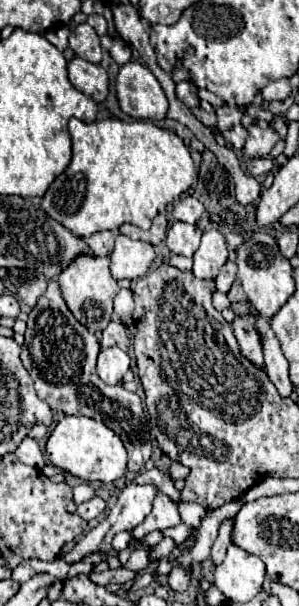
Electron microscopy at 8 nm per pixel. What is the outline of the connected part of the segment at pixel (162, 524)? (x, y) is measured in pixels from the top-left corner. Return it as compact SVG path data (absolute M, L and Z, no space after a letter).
M158 491L151 514L139 526L135 526L131 534L133 534L133 538L143 540L149 532L165 530L165 528L171 528L171 526L175 526L179 522L181 522L181 518L177 514L177 506L171 500L167 500L165 494Z

